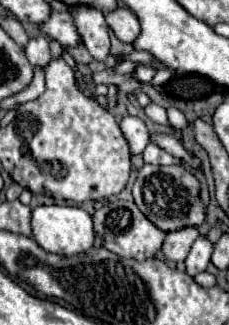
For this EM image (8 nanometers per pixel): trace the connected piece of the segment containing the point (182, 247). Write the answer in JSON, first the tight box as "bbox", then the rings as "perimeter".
{"bbox":[161,228,199,262],"perimeter":[[[179,228],[179,232],[169,232],[161,252],[165,254],[167,260],[183,262],[197,236],[199,236],[199,228]]]}

